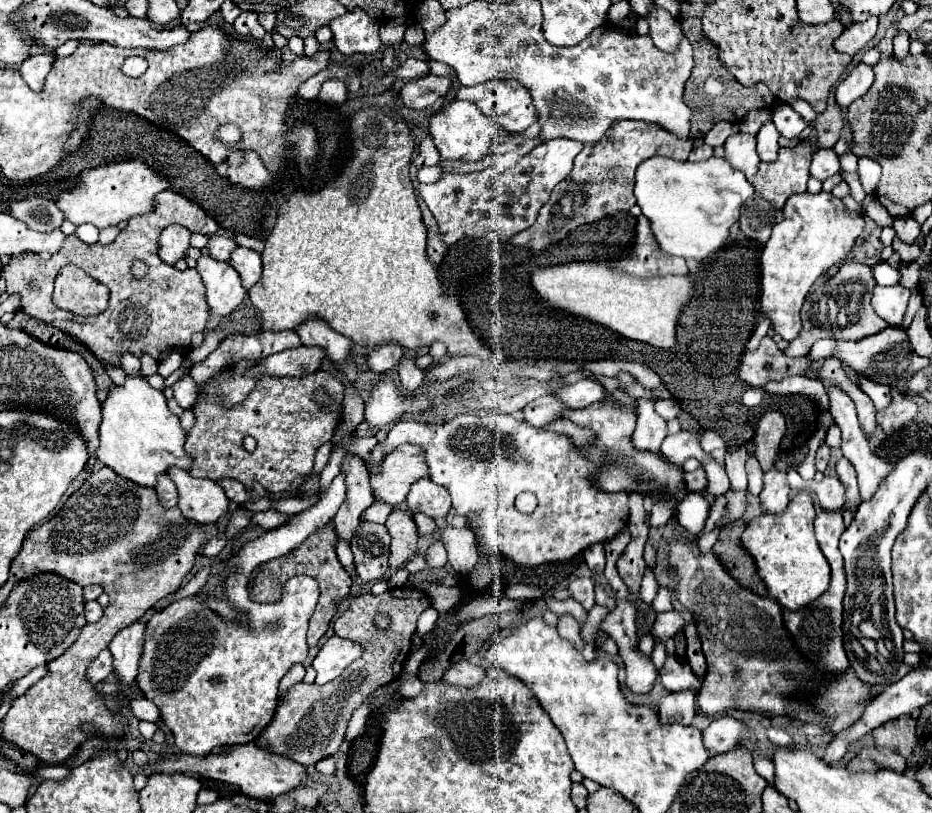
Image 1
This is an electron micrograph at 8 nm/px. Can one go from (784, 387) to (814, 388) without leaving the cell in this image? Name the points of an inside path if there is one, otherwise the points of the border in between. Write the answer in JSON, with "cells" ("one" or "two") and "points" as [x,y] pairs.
{"cells":"one","points":[[799,384]]}

